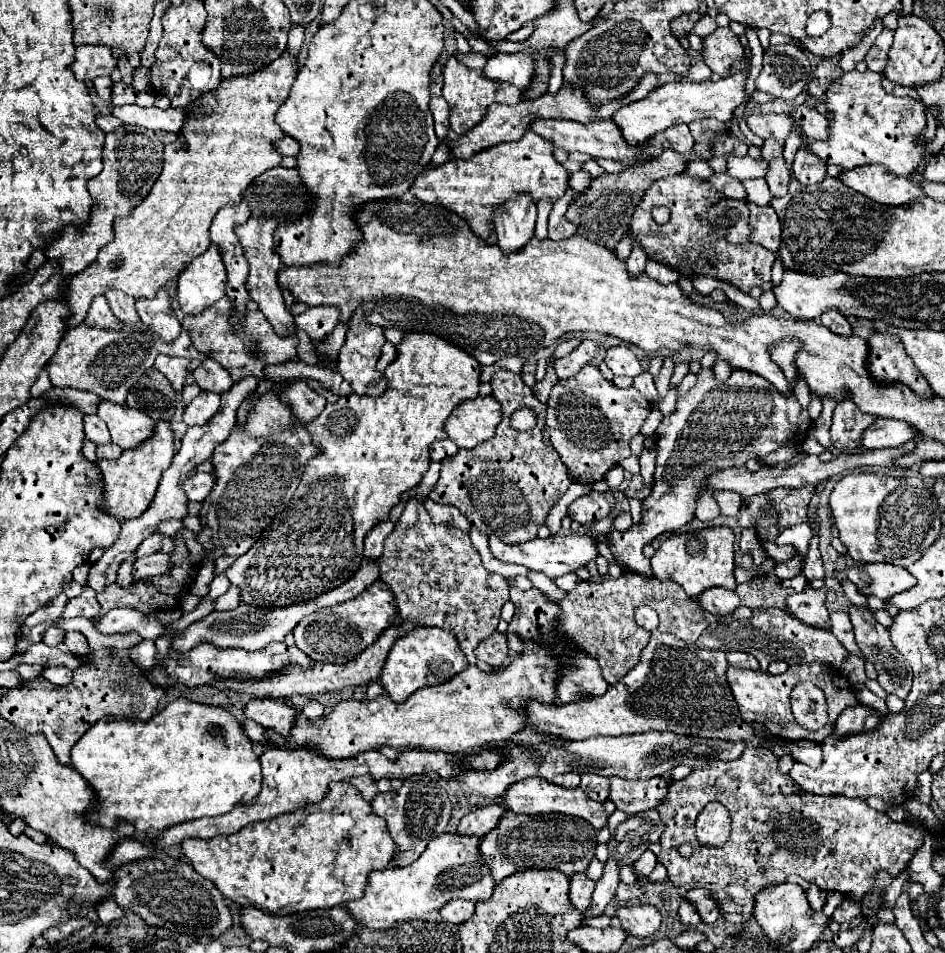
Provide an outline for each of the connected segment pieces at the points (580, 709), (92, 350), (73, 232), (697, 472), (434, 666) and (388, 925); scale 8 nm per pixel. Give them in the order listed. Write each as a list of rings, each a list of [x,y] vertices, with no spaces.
[[[653,631],[647,647],[641,653],[639,663],[621,681],[609,685],[607,693],[603,693],[601,697],[591,699],[587,695],[581,695],[567,705],[543,705],[541,701],[527,701],[525,713],[529,721],[541,731],[571,741],[599,735],[619,737],[655,729],[727,741],[745,739],[749,741],[749,745],[759,747],[761,741],[743,721],[735,705],[735,699],[725,679],[727,667],[729,663],[723,651],[699,649],[697,657],[695,649],[683,639]]]
[[[139,321],[125,323],[123,329],[117,333],[89,325],[69,329],[57,347],[57,353],[51,357],[51,361],[47,361],[45,369],[49,373],[53,387],[73,387],[81,391],[91,391],[97,393],[101,399],[125,403],[127,391],[149,367],[153,367],[153,361],[159,355],[159,351],[163,355],[185,357],[189,361],[205,359],[203,353],[199,353],[191,345],[185,329],[173,343],[163,343],[159,337],[155,337],[155,333],[151,333],[151,329],[147,329],[147,325]]]
[[[125,127],[111,131],[105,135],[103,145],[103,171],[91,181],[87,181],[87,189],[93,197],[91,217],[87,225],[75,227],[69,225],[63,231],[63,237],[47,247],[47,259],[57,259],[61,263],[61,271],[65,277],[71,277],[83,271],[91,261],[95,261],[99,249],[113,239],[113,219],[125,217],[131,209],[143,201],[153,183],[157,181],[163,167],[163,143],[149,129],[127,131]]]
[[[701,369],[697,373],[697,383],[685,397],[677,401],[677,409],[673,415],[663,417],[661,425],[657,427],[659,433],[659,449],[657,449],[657,467],[655,467],[655,485],[647,499],[643,499],[643,519],[641,523],[633,523],[627,531],[611,529],[607,537],[607,547],[611,549],[615,559],[621,559],[631,571],[651,577],[651,565],[643,557],[643,545],[651,543],[657,535],[665,531],[675,531],[689,523],[695,515],[695,495],[701,489],[701,481],[717,469],[729,465],[745,465],[747,459],[763,459],[777,447],[801,447],[807,429],[811,425],[809,413],[801,409],[795,397],[783,397],[777,389],[767,383],[763,377],[747,373],[747,371],[733,371],[727,381],[715,381],[711,377],[711,369]]]
[[[419,627],[395,641],[383,665],[379,683],[395,703],[403,703],[417,689],[445,683],[467,667],[469,663],[465,653],[459,649],[459,641],[455,641],[453,633],[447,633],[439,627]]]
[[[457,833],[437,835],[415,863],[407,867],[389,865],[383,871],[371,871],[363,897],[347,903],[347,909],[361,927],[383,931],[395,929],[395,925],[405,921],[419,919],[429,911],[439,911],[451,899],[487,899],[493,893],[495,881],[477,847],[479,837],[463,837]]]

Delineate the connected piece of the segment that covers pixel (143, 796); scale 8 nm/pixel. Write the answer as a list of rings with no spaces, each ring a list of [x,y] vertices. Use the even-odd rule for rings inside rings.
[[[177,697],[173,703],[169,703],[163,711],[155,713],[149,721],[131,721],[131,719],[101,719],[97,721],[71,749],[71,765],[85,777],[85,781],[93,787],[95,793],[95,805],[83,815],[83,819],[89,825],[99,825],[103,829],[115,829],[115,825],[119,825],[121,821],[131,823],[135,827],[137,833],[149,833],[149,831],[163,831],[167,827],[173,827],[177,823],[183,821],[191,821],[191,819],[201,819],[201,817],[217,817],[217,815],[225,815],[229,813],[237,803],[243,801],[249,803],[253,797],[259,795],[261,791],[261,765],[259,765],[259,757],[253,753],[253,745],[247,739],[247,735],[243,733],[241,723],[225,709],[221,707],[211,707],[211,705],[203,705],[203,703],[195,703],[189,701],[185,697]]]

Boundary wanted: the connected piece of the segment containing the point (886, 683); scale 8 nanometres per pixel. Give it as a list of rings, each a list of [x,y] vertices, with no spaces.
[[[853,605],[853,607],[849,609],[849,617],[851,617],[851,623],[853,623],[855,641],[857,641],[859,649],[861,649],[861,653],[863,653],[863,657],[865,657],[867,661],[871,661],[871,663],[875,665],[875,669],[877,669],[877,681],[879,681],[879,685],[881,685],[887,693],[897,695],[899,699],[905,699],[907,693],[909,693],[909,689],[911,689],[913,673],[911,673],[909,665],[907,665],[905,657],[903,657],[899,651],[895,651],[895,647],[893,647],[893,643],[891,643],[891,639],[889,639],[889,631],[887,631],[883,625],[879,625],[879,623],[875,621],[875,617],[871,615],[869,609],[855,607],[855,605]]]

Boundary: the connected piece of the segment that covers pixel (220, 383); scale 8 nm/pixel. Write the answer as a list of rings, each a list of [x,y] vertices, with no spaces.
[[[205,359],[195,371],[195,383],[203,389],[203,391],[211,391],[211,393],[225,393],[227,389],[231,389],[233,379],[229,377],[229,373],[215,363],[213,359]]]

